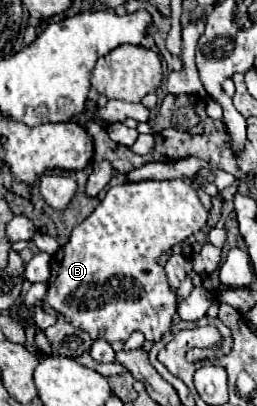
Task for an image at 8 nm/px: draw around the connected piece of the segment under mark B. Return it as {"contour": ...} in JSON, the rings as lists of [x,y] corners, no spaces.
{"contour":[[[181,179],[137,181],[111,187],[95,211],[73,229],[69,243],[53,255],[45,307],[53,307],[65,315],[69,323],[87,331],[91,339],[109,339],[111,343],[127,341],[133,331],[143,331],[145,339],[159,341],[177,313],[177,291],[169,285],[163,267],[157,265],[157,257],[197,233],[205,221],[207,209],[197,199],[195,189]]]}

